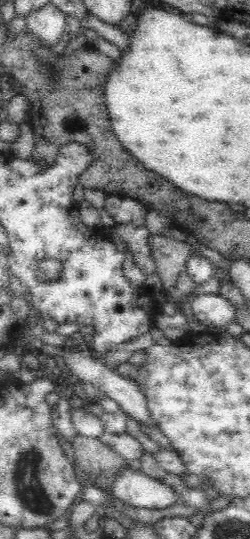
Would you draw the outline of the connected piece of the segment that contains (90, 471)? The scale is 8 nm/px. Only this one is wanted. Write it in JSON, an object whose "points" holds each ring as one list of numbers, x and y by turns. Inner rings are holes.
{"points":[[78,435,72,448,76,455,75,463,88,478,88,483,81,487,84,493,88,487,109,491,115,479,129,467,129,461,99,439]]}

